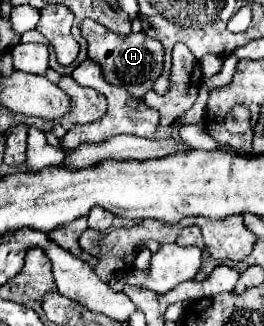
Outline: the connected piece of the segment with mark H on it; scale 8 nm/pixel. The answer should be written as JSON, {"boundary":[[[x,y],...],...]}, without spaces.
{"boundary":[[[85,20],[81,24],[81,32],[89,44],[89,60],[101,66],[103,78],[109,84],[125,88],[135,98],[143,98],[151,90],[153,82],[159,78],[163,70],[163,46],[157,40],[147,38],[143,32],[119,36],[93,20]]]}

